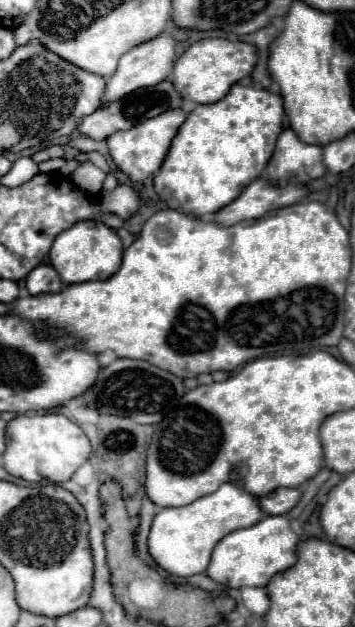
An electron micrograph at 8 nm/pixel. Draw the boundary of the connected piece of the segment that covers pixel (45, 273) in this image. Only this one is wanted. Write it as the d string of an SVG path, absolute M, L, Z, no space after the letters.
M39 265L27 275L27 291L29 295L43 295L43 293L59 293L61 279L51 265Z

